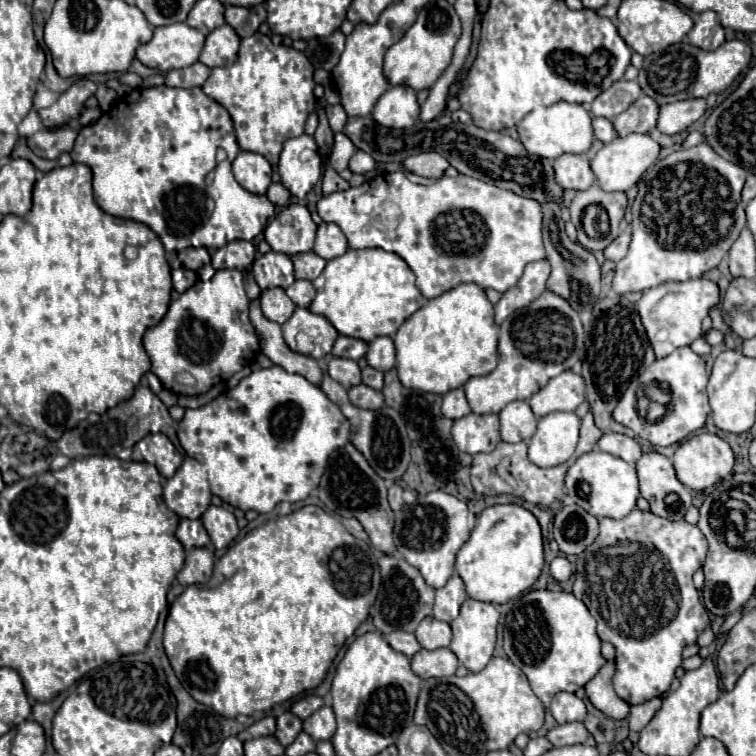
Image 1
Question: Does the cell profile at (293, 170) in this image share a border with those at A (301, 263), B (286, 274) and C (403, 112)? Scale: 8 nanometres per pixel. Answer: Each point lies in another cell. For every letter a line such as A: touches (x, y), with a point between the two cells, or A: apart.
A: apart
B: apart
C: apart

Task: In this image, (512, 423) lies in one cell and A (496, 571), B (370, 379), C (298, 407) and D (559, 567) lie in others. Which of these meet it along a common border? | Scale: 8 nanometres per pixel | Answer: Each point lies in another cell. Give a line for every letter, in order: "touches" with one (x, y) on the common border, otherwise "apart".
A: apart
B: apart
C: apart
D: apart

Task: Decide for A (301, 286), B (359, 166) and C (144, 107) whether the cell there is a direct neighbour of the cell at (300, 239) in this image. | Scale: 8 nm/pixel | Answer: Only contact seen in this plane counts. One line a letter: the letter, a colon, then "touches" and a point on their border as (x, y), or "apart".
A: apart
B: apart
C: touches (269, 222)

